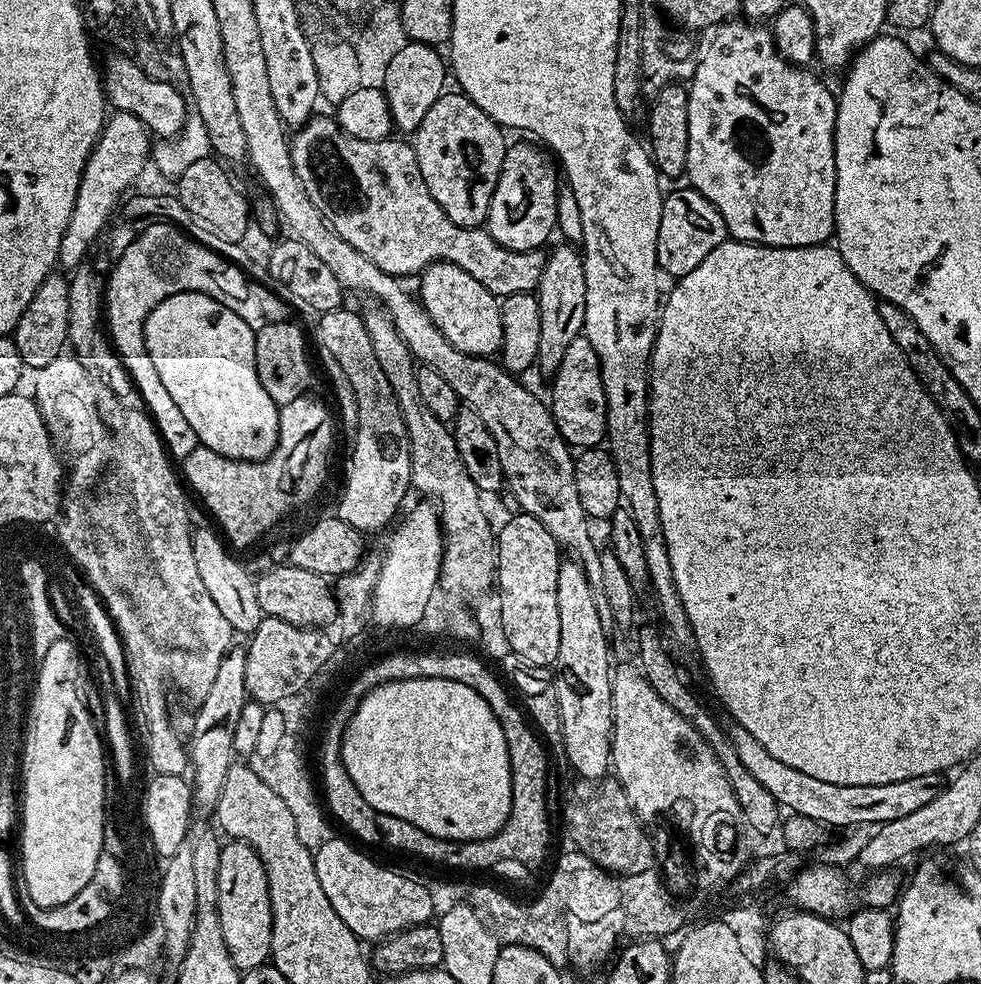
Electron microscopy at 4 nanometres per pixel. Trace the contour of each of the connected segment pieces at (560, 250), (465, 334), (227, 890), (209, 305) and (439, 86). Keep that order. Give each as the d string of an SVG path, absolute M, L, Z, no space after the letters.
M560 242L556 249L548 252L548 261L542 270L542 278L534 295L542 318L536 364L542 371L548 372L547 374L555 374L566 354L566 346L570 346L574 338L582 335L586 318L584 257L573 245Z
M443 262L432 264L419 273L420 292L418 299L430 314L434 326L458 350L471 356L495 357L502 346L502 318L500 300L493 292L486 290L478 278L470 278L466 270Z
M241 840L225 843L218 868L220 921L228 952L237 968L259 968L272 955L272 903L268 875L258 854Z
M197 292L174 294L170 298L166 298L165 301L159 302L158 306L155 306L149 317L146 318L145 344L150 359L154 362L155 369L158 370L161 386L166 388L167 393L174 400L174 406L182 412L183 418L186 418L186 422L197 434L199 443L203 447L214 450L218 455L224 456L228 460L264 460L272 455L273 450L276 449L278 434L280 433L280 409L274 402L274 398L270 398L270 394L266 394L266 386L262 386L262 382L258 378L256 332L250 326L246 326L246 322L242 322L242 318L238 318L238 314L234 314L234 310L226 310L226 306L222 306L222 302L218 302L206 294L198 294Z
M408 42L401 52L394 55L387 67L386 80L382 89L386 102L390 106L392 123L404 134L415 133L416 127L426 118L426 113L438 98L446 91L444 72L446 76L446 60L439 56L437 49L430 44Z

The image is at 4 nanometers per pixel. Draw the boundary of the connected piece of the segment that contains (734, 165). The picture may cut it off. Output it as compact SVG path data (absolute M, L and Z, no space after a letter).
M733 18L711 33L708 49L703 49L696 72L688 88L690 110L690 146L686 180L691 187L712 203L722 214L728 227L728 236L744 240L747 244L765 244L771 248L801 248L815 244L828 244L836 230L834 198L836 197L836 102L837 97L807 67L789 64L772 40L771 31L763 23Z

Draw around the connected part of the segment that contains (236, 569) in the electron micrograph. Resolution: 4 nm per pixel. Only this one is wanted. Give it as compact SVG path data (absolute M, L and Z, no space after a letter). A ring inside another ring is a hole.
M193 527L192 549L194 550L194 562L198 566L198 575L202 577L202 583L205 584L210 598L214 598L218 611L226 618L226 622L230 622L233 633L251 634L260 625L262 619L258 606L256 581L253 573L248 573L231 556L233 553L230 551L229 545L215 531L213 532L208 528Z

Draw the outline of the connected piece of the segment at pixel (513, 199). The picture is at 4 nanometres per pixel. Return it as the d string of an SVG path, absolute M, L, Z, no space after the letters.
M531 143L507 145L486 221L494 242L519 252L543 249L548 235L557 231L556 203L562 187L557 161L539 143Z

